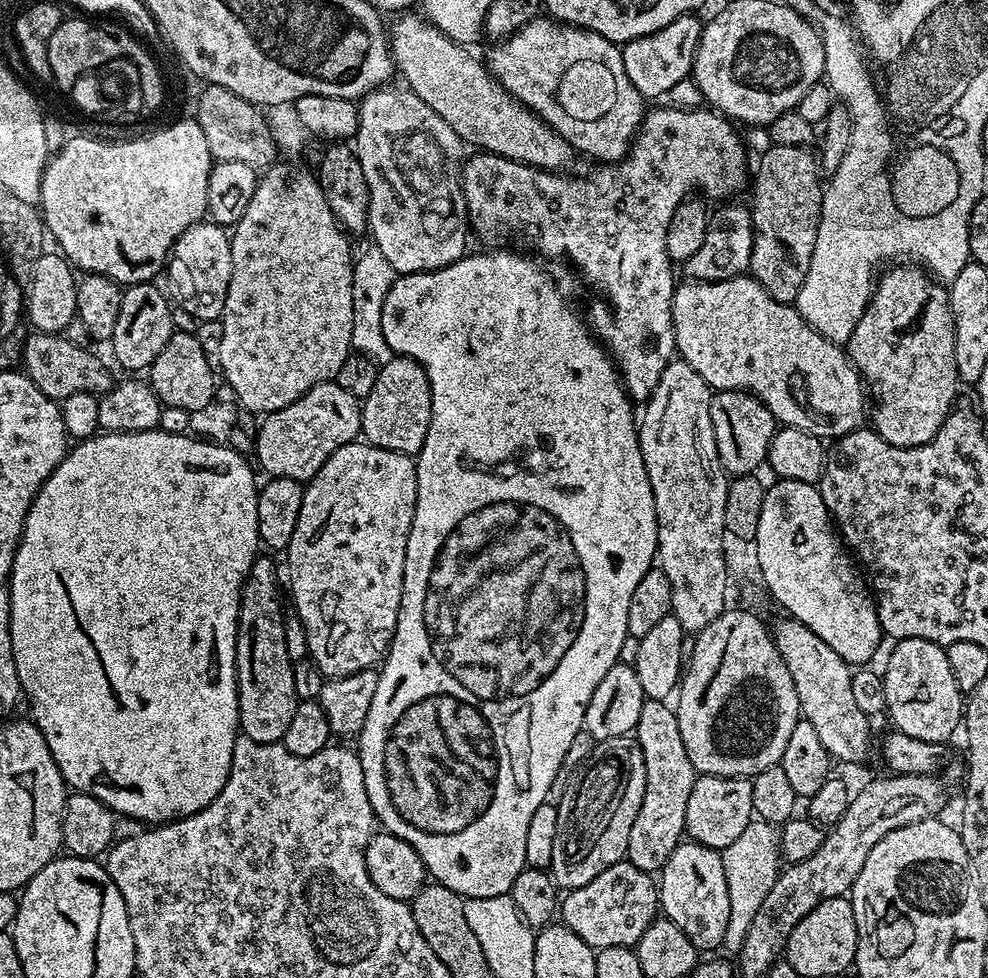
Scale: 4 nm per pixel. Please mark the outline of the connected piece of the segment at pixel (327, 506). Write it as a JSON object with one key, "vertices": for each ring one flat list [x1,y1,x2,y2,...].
{"vertices":[[353,442,334,450,330,458,307,481,302,510,298,510,298,526,294,526,294,538,290,538,286,549,288,555,288,584,292,587,292,600,296,603,294,614,302,622,306,630,308,656,322,669,325,677,339,678,361,672,367,668,376,668,388,654,392,644,392,635,398,622,398,610,404,593,404,567,406,566,406,542,414,522,416,495,418,494,418,478,416,477,415,459,394,450,382,450,367,442]]}

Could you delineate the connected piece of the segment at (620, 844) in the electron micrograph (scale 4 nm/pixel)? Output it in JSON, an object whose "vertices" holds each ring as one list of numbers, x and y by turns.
{"vertices":[[635,735,615,736,605,740,597,740,594,744,595,759,613,760,622,758,626,774,623,775,623,789,616,804,606,809,605,825,601,825,596,835,596,842,591,843,581,855,562,857,559,854,552,859,550,875,556,882,557,889,571,890,578,886,586,886,586,882,594,882,602,870,614,866,628,854,630,830,634,827,634,818,638,818,638,810,642,806,642,794,646,794,646,766,642,762,642,746,636,741]]}

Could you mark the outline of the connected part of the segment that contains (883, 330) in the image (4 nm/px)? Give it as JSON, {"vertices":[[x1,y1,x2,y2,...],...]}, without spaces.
{"vertices":[[904,266,889,267,892,269,877,279,872,299,850,334,846,351,861,377,870,385,871,399,872,396,876,399,876,409,870,412,871,427,888,444,913,448,930,442,930,438,938,434,942,422,946,422,948,413,957,403,956,384,961,383,961,378,954,362,954,318,948,288,919,266,900,267]]}

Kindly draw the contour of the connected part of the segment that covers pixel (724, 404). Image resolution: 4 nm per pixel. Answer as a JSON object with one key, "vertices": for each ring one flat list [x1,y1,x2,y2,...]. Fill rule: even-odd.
{"vertices":[[717,391,710,402,710,422,714,422,714,438,720,465,729,477,751,476,759,464,768,459,768,447,778,431,774,414,751,392]]}

